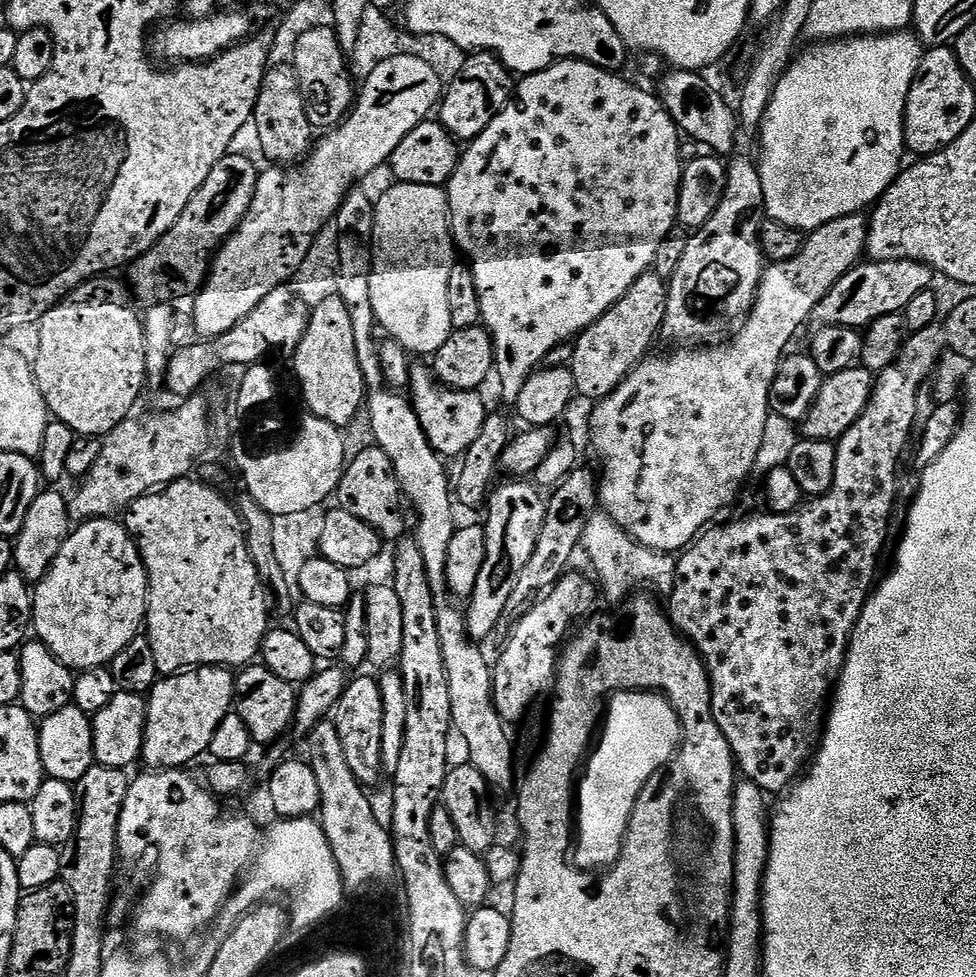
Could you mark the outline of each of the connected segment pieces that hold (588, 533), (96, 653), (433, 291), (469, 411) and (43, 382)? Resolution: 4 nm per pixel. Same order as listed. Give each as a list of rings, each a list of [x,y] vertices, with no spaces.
[[[597,510],[588,516],[580,548],[594,568],[601,597],[608,603],[618,604],[624,599],[627,601],[633,595],[632,591],[642,587],[654,590],[657,597],[671,597],[676,581],[677,559],[671,553],[656,552],[642,546],[626,534],[607,512]]]
[[[116,518],[77,523],[58,551],[48,573],[35,585],[32,594],[32,626],[39,643],[52,651],[58,662],[73,670],[103,668],[131,640],[141,635],[148,614],[148,575],[136,541]]]
[[[399,182],[391,185],[381,194],[380,200],[375,201],[376,213],[374,214],[374,230],[372,231],[372,273],[370,274],[370,302],[374,302],[374,314],[376,315],[376,323],[381,329],[384,328],[391,339],[396,340],[404,347],[409,354],[415,354],[420,358],[435,357],[436,352],[446,342],[446,338],[450,338],[450,334],[454,331],[450,322],[450,302],[446,298],[446,290],[450,287],[450,274],[454,267],[452,261],[452,252],[454,256],[454,241],[452,238],[452,229],[448,222],[448,194],[441,186],[418,186],[417,184],[401,184]]]
[[[416,362],[411,365],[407,391],[410,393],[412,408],[416,411],[418,422],[434,451],[444,458],[463,457],[467,448],[472,446],[478,434],[481,434],[490,408],[484,405],[479,391],[463,392],[457,388],[447,388],[436,379],[435,371],[424,364],[427,363]]]
[[[93,278],[79,284],[38,321],[40,349],[36,352],[36,360],[34,356],[36,385],[49,413],[70,426],[70,430],[80,438],[103,438],[123,420],[129,419],[133,415],[132,407],[140,400],[140,391],[145,391],[148,382],[141,313],[132,309],[134,300],[129,289],[108,279],[112,278]]]

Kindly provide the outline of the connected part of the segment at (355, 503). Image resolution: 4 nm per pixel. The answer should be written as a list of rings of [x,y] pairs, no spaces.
[[[372,447],[364,450],[362,454],[345,463],[334,500],[337,500],[335,503],[340,510],[352,514],[359,521],[372,527],[385,541],[396,542],[405,535],[402,489],[396,480],[396,471],[392,469],[390,458],[381,448]]]

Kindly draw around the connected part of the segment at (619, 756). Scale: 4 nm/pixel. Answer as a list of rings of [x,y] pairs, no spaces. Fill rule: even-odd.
[[[641,690],[639,692],[618,692],[608,702],[600,735],[602,738],[591,751],[583,769],[576,792],[576,845],[574,860],[577,867],[596,870],[598,866],[611,867],[620,856],[633,808],[649,778],[665,769],[675,757],[682,733],[677,712],[666,696]]]

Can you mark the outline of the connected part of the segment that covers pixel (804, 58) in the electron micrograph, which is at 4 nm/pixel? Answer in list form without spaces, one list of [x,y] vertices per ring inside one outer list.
[[[908,30],[816,42],[808,47],[812,48],[801,51],[781,74],[758,133],[763,211],[776,223],[799,228],[804,234],[834,218],[863,213],[900,175],[900,159],[906,156],[904,111],[922,55],[919,39]]]

